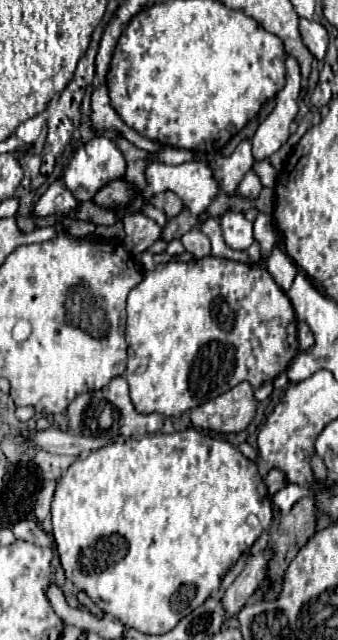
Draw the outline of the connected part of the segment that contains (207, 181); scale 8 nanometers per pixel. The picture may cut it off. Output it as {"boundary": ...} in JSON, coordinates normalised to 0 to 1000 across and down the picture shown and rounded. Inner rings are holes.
{"boundary":[[[574,248],[538,258],[491,258],[491,255],[450,255],[432,264],[438,292],[420,302],[426,311],[444,311],[479,298],[515,298],[568,336],[598,333],[615,317],[639,305],[639,277],[621,261],[621,248]]]}

